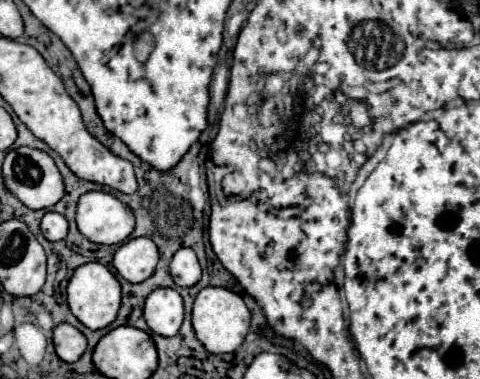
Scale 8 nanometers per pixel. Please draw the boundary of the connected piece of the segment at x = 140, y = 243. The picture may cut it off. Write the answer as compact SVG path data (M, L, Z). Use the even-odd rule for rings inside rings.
M132 238L114 254L114 268L128 282L144 282L158 264L158 248L148 238Z

